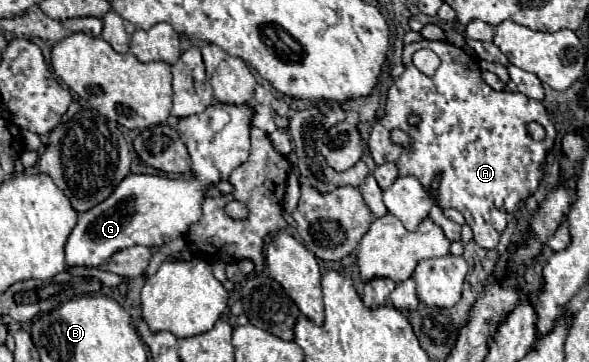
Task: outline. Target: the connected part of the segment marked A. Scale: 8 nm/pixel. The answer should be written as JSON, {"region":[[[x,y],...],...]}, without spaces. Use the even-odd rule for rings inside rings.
{"region":[[[422,40],[422,42],[414,42],[408,44],[404,48],[402,54],[402,62],[406,64],[404,74],[394,82],[394,86],[388,92],[388,102],[386,102],[386,114],[384,118],[378,120],[378,124],[372,126],[370,132],[370,140],[368,140],[368,148],[370,154],[374,158],[374,162],[378,166],[392,162],[398,168],[398,176],[414,176],[418,178],[418,182],[422,182],[424,190],[432,196],[432,188],[430,188],[430,180],[442,172],[442,180],[440,186],[436,190],[436,202],[440,208],[456,208],[464,214],[466,224],[472,228],[474,232],[474,242],[482,248],[496,248],[500,234],[492,228],[490,222],[490,210],[498,208],[498,210],[518,210],[520,202],[524,202],[532,192],[536,192],[542,176],[544,176],[544,162],[548,152],[554,148],[554,140],[556,140],[556,130],[554,124],[548,118],[546,108],[542,106],[542,102],[536,102],[520,92],[496,92],[492,90],[484,80],[482,80],[482,72],[480,66],[474,58],[470,58],[462,48],[444,42],[444,40]],[[420,48],[430,48],[440,56],[440,66],[434,72],[434,76],[424,76],[414,64],[412,64],[412,54],[414,50]],[[408,114],[418,114],[422,118],[418,128],[412,128],[408,124]],[[530,122],[538,122],[540,126],[544,126],[546,130],[546,138],[542,142],[534,142],[528,134],[528,124]],[[392,130],[404,130],[410,136],[410,148],[404,148],[400,144],[394,144],[390,140],[390,132]]]}

